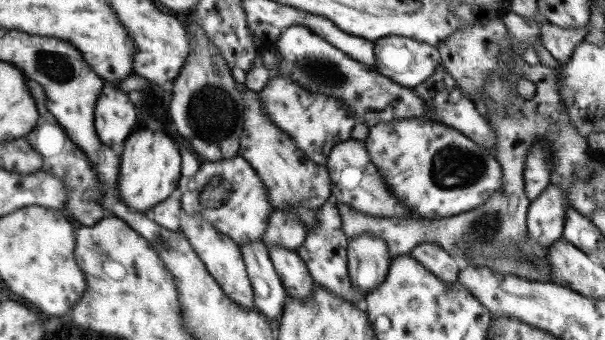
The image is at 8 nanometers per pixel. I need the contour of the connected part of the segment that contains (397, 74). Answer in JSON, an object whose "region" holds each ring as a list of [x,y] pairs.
{"region":[[[402,36],[373,41],[374,69],[402,87],[416,87],[434,73],[439,53],[434,46]]]}

